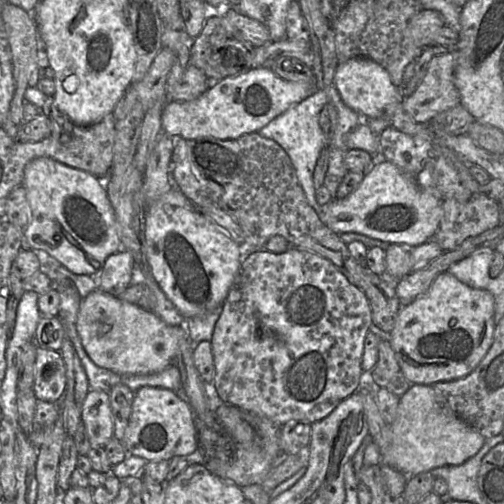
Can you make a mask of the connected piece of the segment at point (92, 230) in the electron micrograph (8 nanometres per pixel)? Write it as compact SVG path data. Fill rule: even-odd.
M39 157L26 165L22 185L30 206L30 222L23 232L25 248L47 252L73 274L92 276L100 273L106 259L122 247L115 213L103 182L91 173L52 158Z

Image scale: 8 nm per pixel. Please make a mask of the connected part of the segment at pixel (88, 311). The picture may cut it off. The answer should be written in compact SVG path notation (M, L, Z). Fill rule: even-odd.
M101 290L82 298L76 329L90 359L97 366L120 375L154 374L174 365L178 343L186 333L184 326L169 325L154 312Z

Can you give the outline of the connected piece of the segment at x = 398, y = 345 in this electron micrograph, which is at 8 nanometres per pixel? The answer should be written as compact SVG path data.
M445 271L426 293L401 306L394 328L386 337L409 383L434 385L472 372L493 343L495 325L493 295L470 287Z

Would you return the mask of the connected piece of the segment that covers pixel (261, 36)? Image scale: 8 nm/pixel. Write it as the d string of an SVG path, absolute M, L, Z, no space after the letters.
M230 9L227 11L223 17L223 25L232 36L242 43L260 47L272 42L265 25L235 10Z

